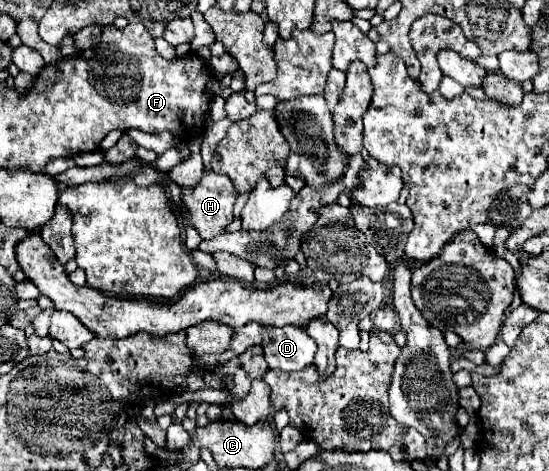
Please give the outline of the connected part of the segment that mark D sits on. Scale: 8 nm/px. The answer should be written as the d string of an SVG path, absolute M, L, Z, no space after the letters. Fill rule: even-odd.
M266 325L262 333L264 359L272 369L302 369L312 365L316 343L300 325L272 327Z

